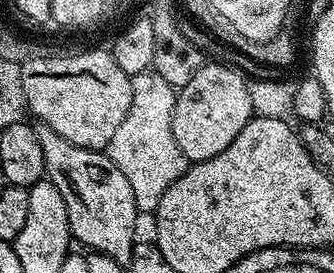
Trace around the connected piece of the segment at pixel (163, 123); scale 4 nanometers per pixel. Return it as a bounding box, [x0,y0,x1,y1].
[105,70,189,212]

